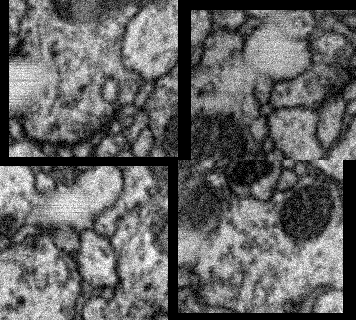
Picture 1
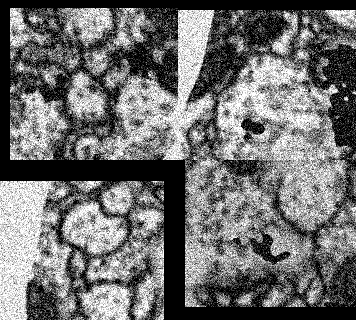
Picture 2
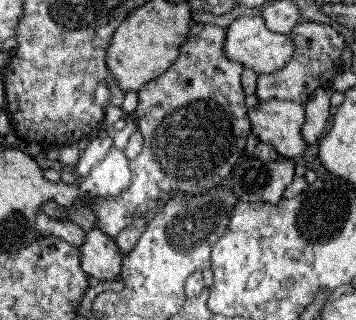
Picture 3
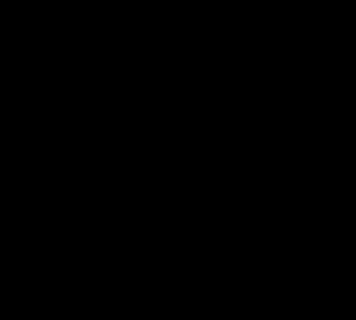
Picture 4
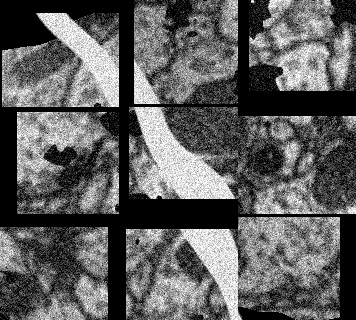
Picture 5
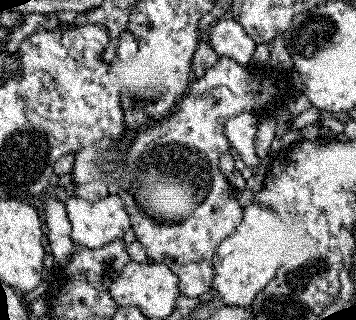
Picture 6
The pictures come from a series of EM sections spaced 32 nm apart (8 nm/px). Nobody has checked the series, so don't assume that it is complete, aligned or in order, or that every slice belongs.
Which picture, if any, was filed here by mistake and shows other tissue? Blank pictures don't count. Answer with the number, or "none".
none

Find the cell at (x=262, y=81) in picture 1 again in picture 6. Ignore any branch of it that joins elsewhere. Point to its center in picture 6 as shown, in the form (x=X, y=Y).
(x=136, y=251)

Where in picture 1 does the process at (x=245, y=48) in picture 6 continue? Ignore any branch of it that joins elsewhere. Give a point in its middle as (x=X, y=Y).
(x=96, y=263)

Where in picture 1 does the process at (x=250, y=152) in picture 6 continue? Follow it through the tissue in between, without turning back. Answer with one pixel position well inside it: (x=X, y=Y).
(x=99, y=188)

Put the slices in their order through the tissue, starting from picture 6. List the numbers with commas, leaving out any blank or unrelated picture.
6, 5, 3, 2, 1

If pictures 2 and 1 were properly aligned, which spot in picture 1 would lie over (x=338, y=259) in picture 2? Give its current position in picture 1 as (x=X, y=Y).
(x=168, y=110)

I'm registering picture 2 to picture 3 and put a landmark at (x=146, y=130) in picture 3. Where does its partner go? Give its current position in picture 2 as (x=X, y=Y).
(x=326, y=276)

